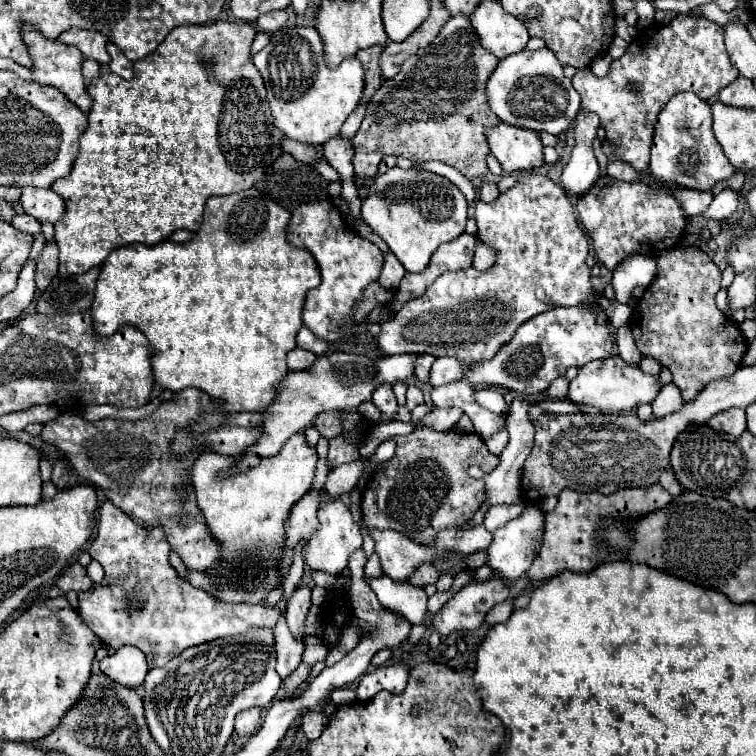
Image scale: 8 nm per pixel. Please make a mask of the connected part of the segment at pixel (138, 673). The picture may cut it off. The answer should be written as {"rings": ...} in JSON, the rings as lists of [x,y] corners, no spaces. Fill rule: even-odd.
{"rings":[[[123,646],[115,654],[103,658],[99,662],[99,670],[119,684],[141,686],[149,666],[147,666],[145,656],[137,648]]]}

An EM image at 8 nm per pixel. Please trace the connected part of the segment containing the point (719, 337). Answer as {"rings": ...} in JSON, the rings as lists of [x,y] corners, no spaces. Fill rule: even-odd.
{"rings":[[[697,246],[665,250],[657,258],[657,266],[655,280],[633,308],[629,328],[637,350],[669,368],[683,400],[693,400],[711,380],[731,376],[739,368],[747,342],[739,336],[737,324],[715,304],[721,272],[703,250]]]}

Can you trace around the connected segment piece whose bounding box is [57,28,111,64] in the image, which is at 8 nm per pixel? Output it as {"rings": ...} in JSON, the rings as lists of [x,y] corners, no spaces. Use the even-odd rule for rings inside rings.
{"rings":[[[71,28],[71,30],[63,32],[57,40],[79,48],[85,58],[93,58],[93,60],[97,60],[99,64],[109,64],[109,60],[111,60],[109,54],[107,54],[107,50],[105,50],[105,46],[107,46],[109,40],[107,40],[105,36],[101,36],[99,32]]]}

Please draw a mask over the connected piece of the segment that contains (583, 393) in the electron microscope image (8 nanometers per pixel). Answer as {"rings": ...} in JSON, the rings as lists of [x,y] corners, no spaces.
{"rings":[[[609,356],[603,360],[593,360],[579,370],[577,378],[571,380],[569,384],[567,400],[575,404],[585,404],[585,406],[597,406],[601,412],[619,414],[619,412],[635,410],[637,404],[651,402],[657,396],[661,386],[663,384],[657,376],[643,374],[637,364],[627,364],[619,356]]]}

